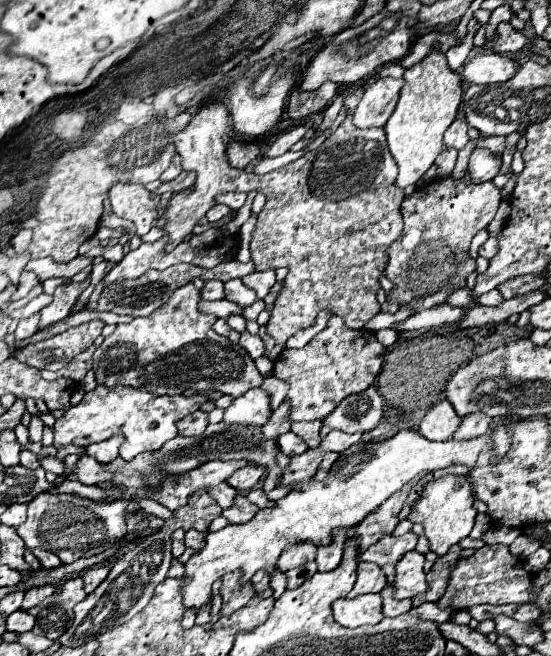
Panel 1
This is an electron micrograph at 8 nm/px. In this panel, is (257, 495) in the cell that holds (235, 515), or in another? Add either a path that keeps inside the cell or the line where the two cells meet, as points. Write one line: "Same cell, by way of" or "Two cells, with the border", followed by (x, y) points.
Two cells, with the border (244, 493), (244, 495), (247, 497), (247, 500), (251, 504), (257, 506), (258, 509)

